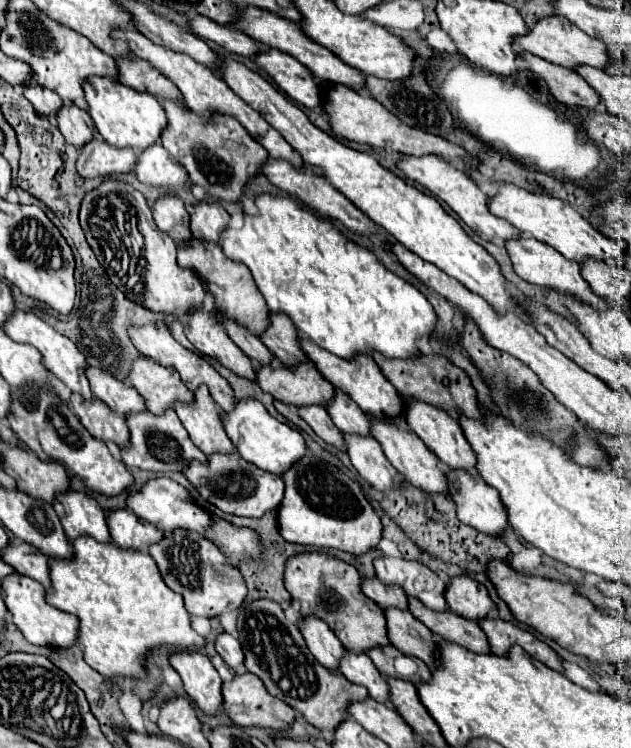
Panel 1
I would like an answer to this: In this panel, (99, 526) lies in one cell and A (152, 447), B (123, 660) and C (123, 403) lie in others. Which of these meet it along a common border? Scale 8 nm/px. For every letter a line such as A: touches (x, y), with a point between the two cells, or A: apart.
A: apart
B: touches (93, 539)
C: apart

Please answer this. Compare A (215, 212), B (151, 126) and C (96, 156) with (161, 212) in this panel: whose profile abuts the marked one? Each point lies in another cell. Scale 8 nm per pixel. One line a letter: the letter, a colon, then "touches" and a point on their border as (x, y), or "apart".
A: touches (189, 224)
B: apart
C: apart

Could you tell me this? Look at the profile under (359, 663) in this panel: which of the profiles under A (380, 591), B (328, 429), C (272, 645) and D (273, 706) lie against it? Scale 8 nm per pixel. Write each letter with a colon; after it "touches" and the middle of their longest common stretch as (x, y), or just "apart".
A: apart
B: apart
C: touches (356, 684)
D: apart

